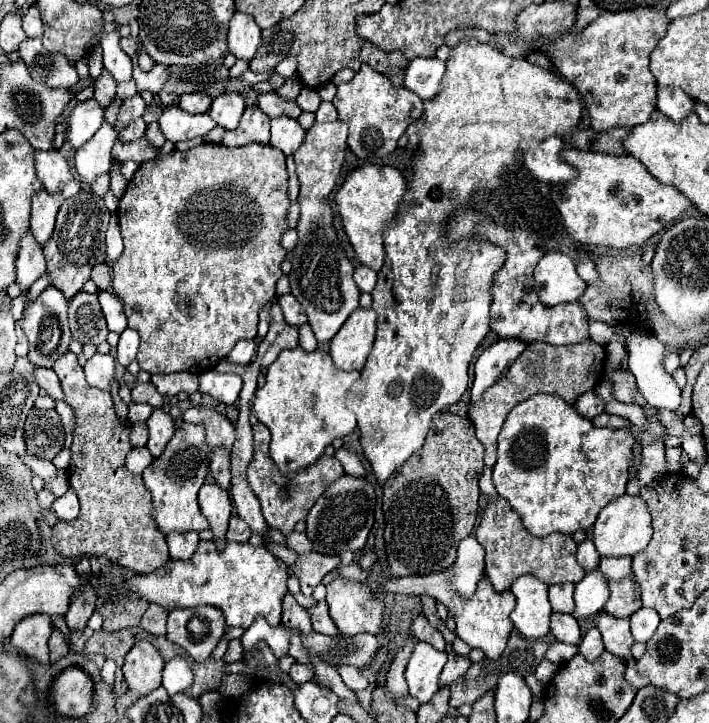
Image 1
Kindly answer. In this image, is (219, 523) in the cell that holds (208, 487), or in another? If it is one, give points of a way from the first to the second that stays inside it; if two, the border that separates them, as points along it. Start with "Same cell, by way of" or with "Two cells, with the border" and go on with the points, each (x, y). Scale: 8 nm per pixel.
Same cell, by way of (222, 519)

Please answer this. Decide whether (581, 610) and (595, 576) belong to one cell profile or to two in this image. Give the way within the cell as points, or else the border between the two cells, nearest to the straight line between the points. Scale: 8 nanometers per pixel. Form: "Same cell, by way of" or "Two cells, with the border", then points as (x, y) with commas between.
Same cell, by way of (585, 593)

